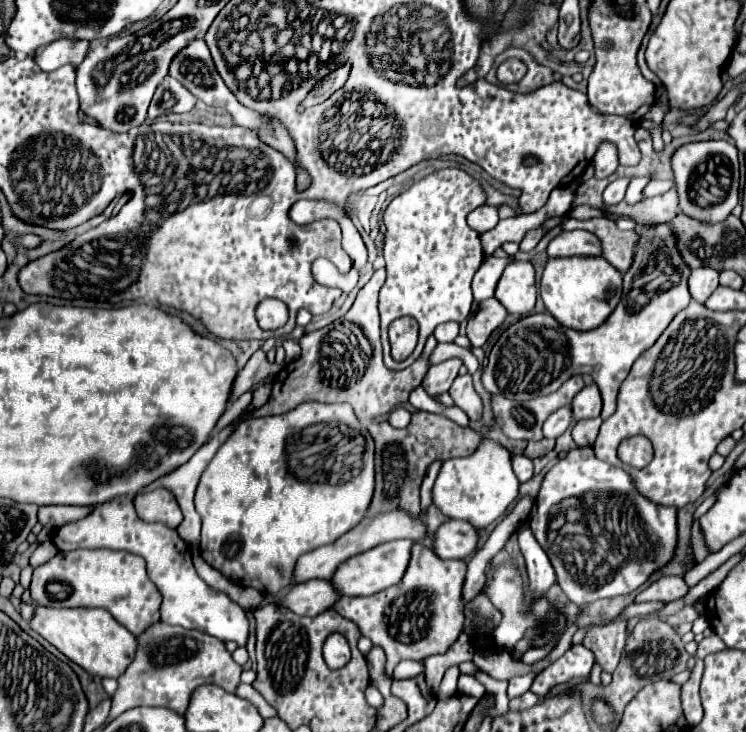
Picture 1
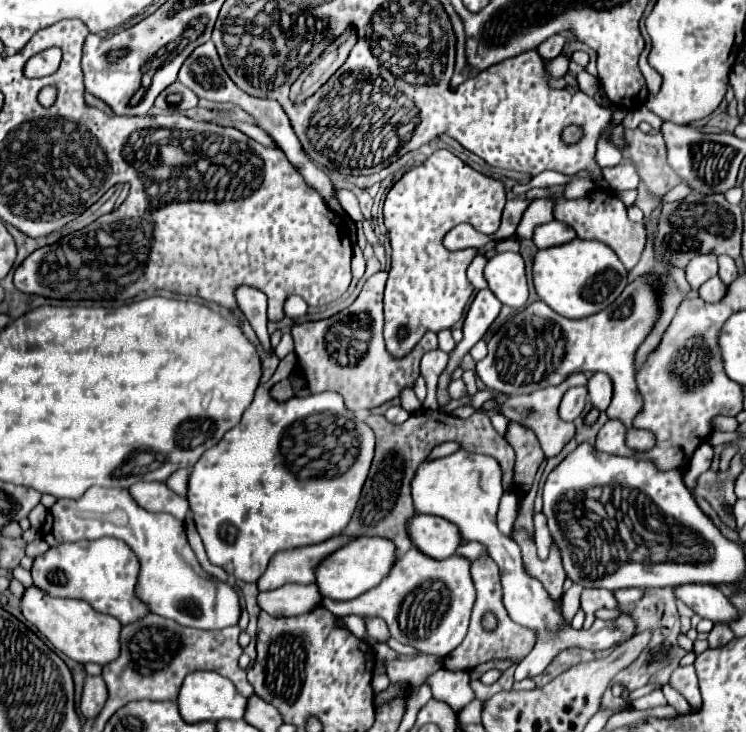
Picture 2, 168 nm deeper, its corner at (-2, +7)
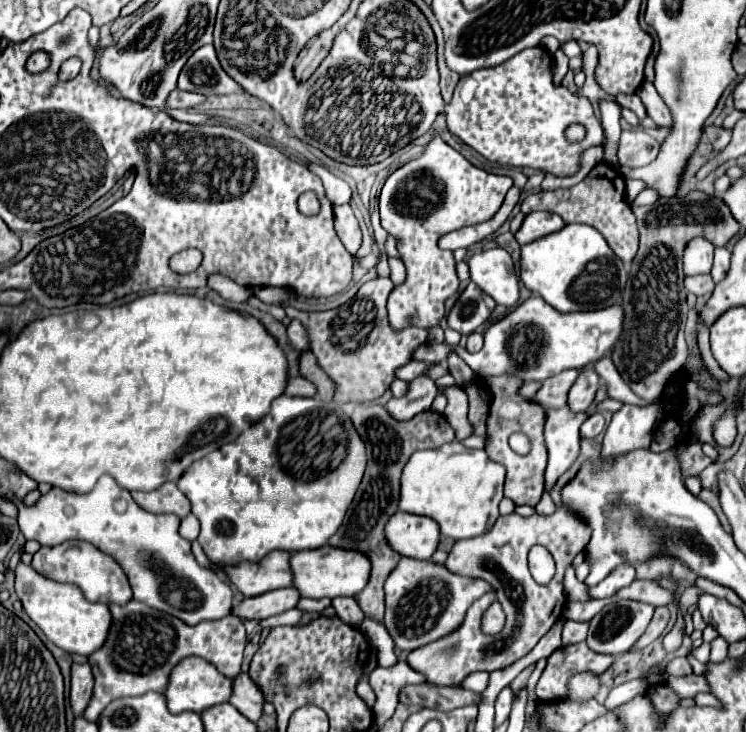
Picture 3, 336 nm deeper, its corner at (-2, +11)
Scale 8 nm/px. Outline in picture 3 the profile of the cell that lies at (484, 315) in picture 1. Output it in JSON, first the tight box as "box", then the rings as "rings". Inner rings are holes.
{"box":[447,283,497,335],"rings":[[[469,283],[467,289],[459,295],[455,307],[449,311],[447,323],[461,335],[469,335],[487,321],[495,305],[497,303],[487,293],[483,293],[475,283]]]}

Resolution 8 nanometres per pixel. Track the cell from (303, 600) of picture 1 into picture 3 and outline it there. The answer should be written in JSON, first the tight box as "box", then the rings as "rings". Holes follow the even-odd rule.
{"box":[233,587,301,619],"rings":[[[295,587],[279,589],[279,591],[267,591],[257,597],[247,597],[243,603],[233,607],[233,615],[239,615],[243,619],[267,619],[271,615],[285,613],[293,607],[297,607],[301,595]]]}

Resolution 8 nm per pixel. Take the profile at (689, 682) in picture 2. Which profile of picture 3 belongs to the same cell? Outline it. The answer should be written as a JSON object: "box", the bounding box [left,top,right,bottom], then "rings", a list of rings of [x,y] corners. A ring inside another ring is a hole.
{"box":[665,657,693,677],"rings":[[[675,657],[675,659],[671,659],[671,661],[667,663],[665,673],[679,677],[679,675],[691,675],[693,669],[691,669],[691,665],[689,665],[689,661],[687,661],[685,657]]]}

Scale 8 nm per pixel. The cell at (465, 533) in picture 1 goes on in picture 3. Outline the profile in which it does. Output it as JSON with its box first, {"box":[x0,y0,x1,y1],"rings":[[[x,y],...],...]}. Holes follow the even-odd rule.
{"box":[387,511,441,559],"rings":[[[399,511],[387,523],[387,541],[391,541],[391,547],[413,559],[431,559],[439,547],[439,539],[441,529],[431,517]]]}

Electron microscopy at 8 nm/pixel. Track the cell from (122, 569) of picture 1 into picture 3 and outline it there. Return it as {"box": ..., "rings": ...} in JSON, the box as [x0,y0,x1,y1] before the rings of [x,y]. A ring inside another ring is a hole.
{"box":[31,539,133,607],"rings":[[[71,539],[71,541],[65,541],[61,545],[55,545],[55,547],[41,547],[33,555],[31,565],[37,573],[41,573],[43,577],[47,577],[51,581],[77,585],[83,591],[85,599],[89,599],[93,603],[121,605],[123,607],[133,599],[129,579],[125,577],[125,571],[121,569],[121,565],[117,565],[113,557],[109,557],[107,553],[97,549],[95,545],[89,545],[87,541]]]}

